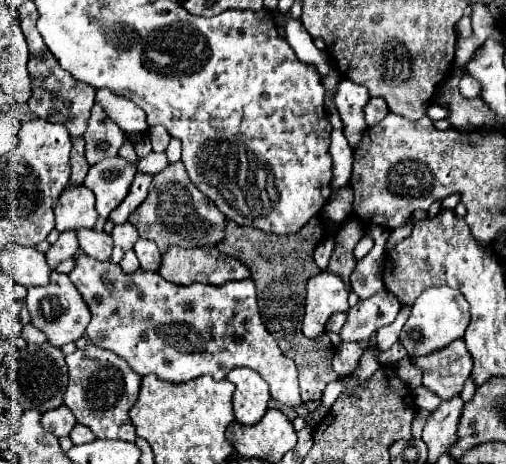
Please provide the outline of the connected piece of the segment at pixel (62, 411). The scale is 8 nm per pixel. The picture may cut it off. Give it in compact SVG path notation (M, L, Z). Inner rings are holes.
M61 405L53 411L45 411L41 417L41 425L45 427L45 431L53 433L55 437L65 437L75 427L75 417L69 411L69 407Z

